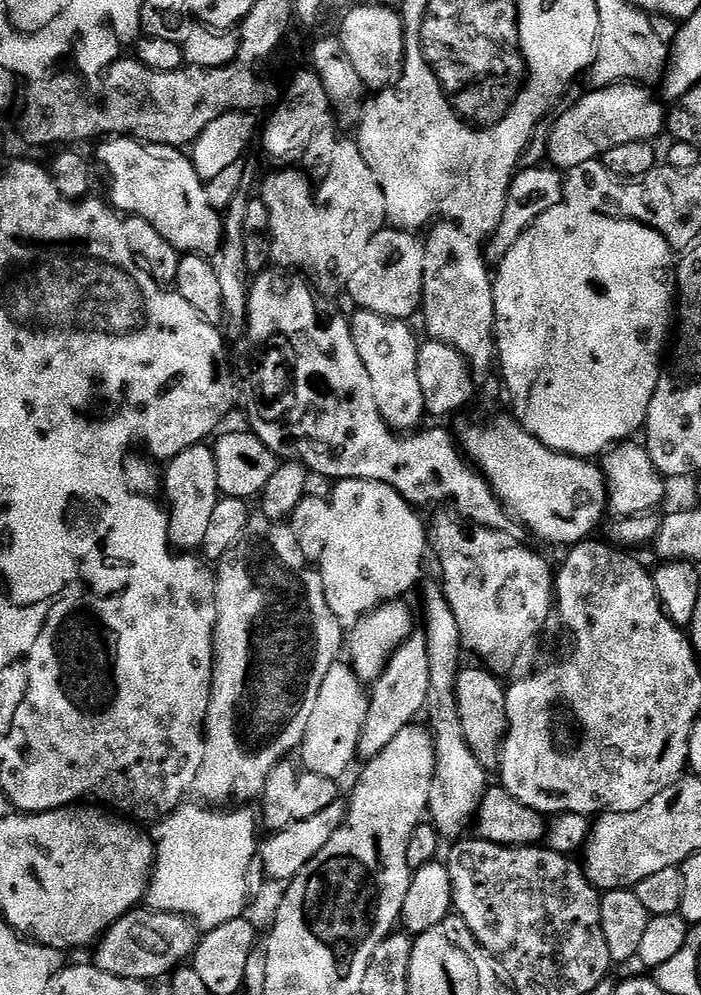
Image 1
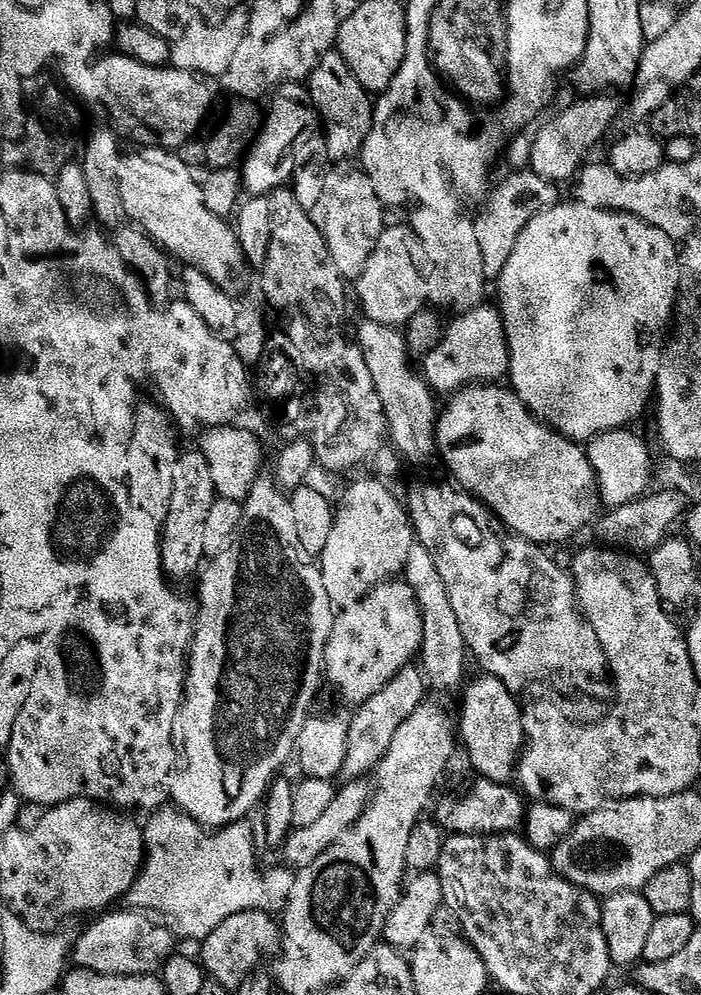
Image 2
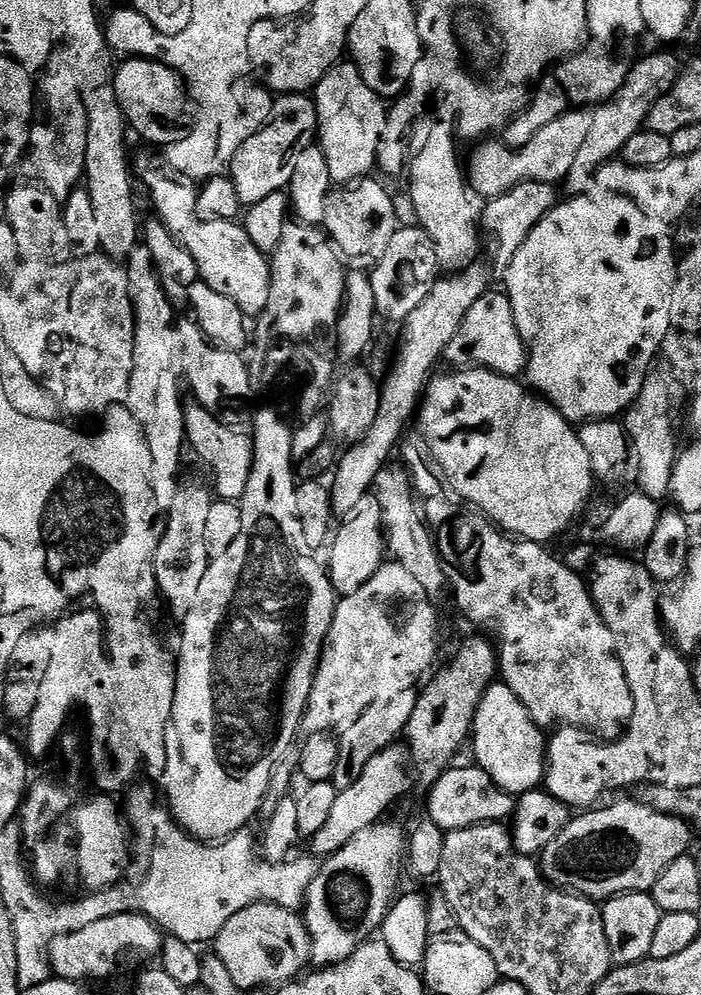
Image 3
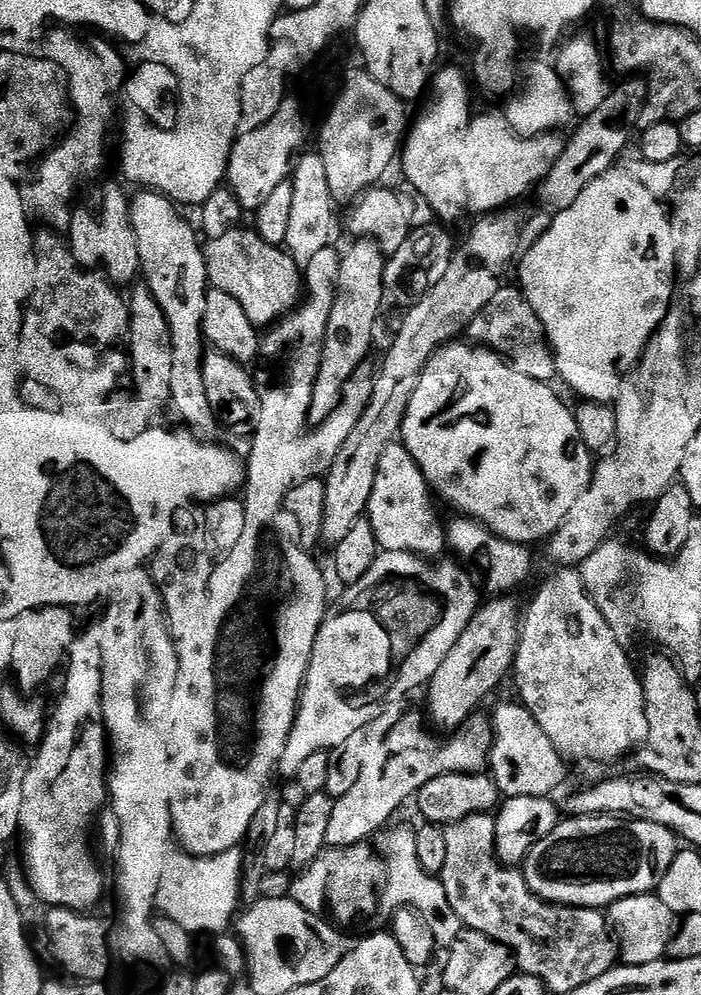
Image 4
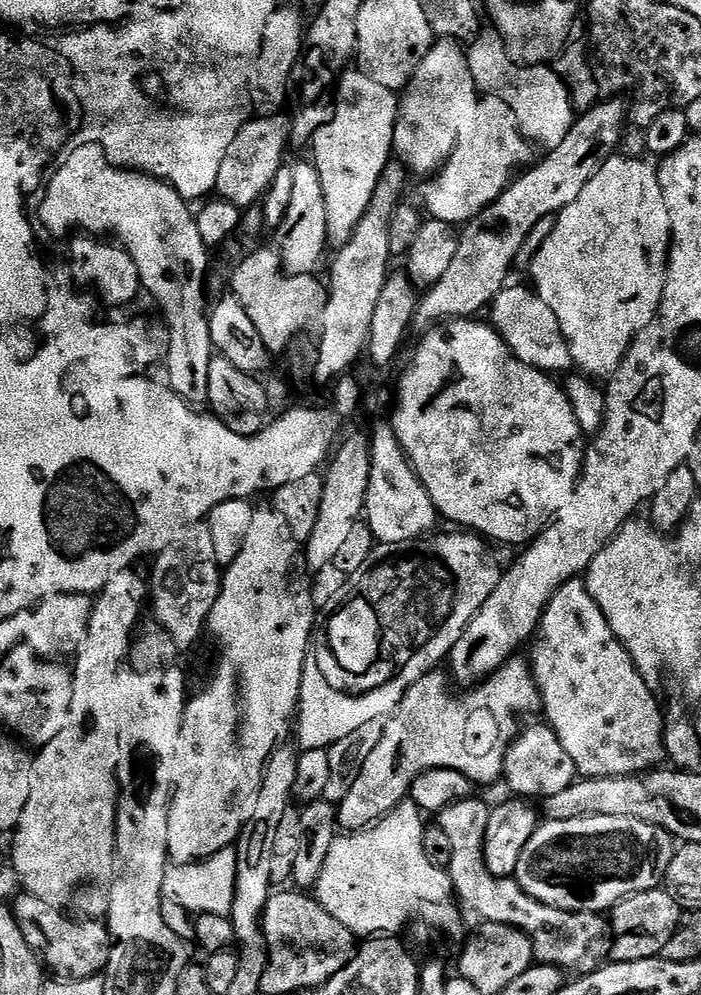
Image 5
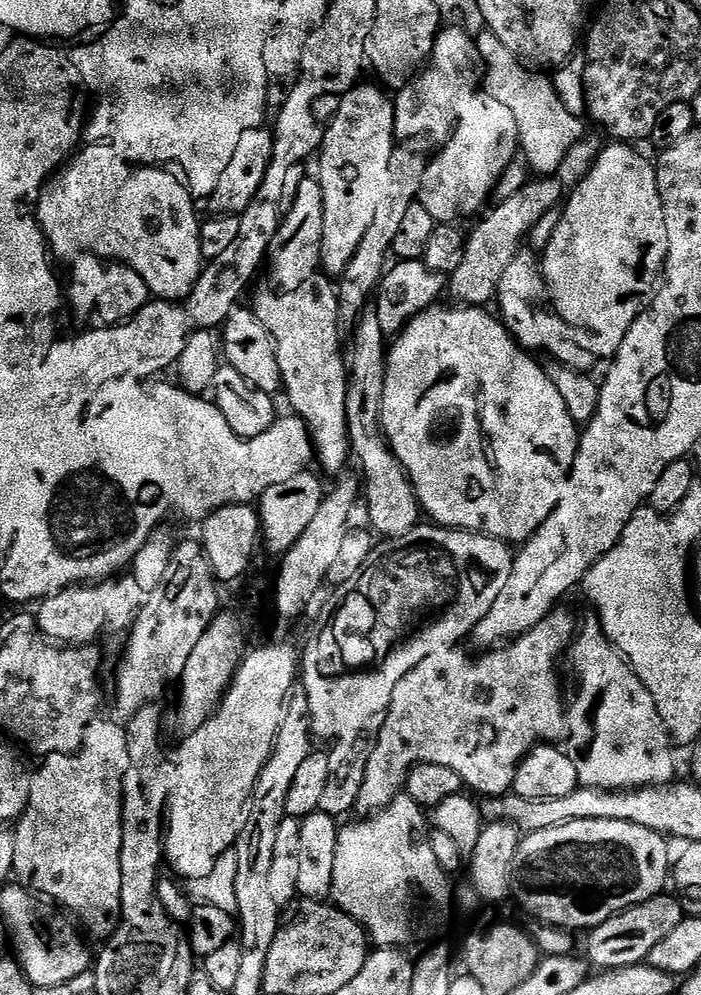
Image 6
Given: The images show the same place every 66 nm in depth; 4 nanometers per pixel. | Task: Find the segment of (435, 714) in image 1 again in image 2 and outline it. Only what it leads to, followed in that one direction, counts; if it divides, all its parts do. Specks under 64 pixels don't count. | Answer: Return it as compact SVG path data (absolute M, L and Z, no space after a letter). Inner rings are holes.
M413 543L402 576L414 590L414 598L418 598L422 614L422 646L418 664L426 677L427 687L436 692L452 692L456 687L459 689L468 660L470 664L470 653L466 638L462 638L462 630L458 627L454 606L450 606L450 594L446 594L446 586L438 574L438 566L434 566L434 558L430 558L423 544Z

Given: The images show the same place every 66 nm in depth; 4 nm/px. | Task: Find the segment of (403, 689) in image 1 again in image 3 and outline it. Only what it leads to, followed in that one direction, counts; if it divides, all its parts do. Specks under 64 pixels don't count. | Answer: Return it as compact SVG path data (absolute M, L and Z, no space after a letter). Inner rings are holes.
M415 687L402 690L386 702L370 706L370 710L366 710L366 714L358 718L358 722L354 722L349 728L339 733L334 774L331 778L333 787L339 790L354 786L354 782L362 778L362 770L366 770L366 762L370 762L370 758L374 758L374 754L378 754L383 748L393 747L399 741L396 739L399 736L401 739L405 735L410 722L410 714L414 714L417 695Z

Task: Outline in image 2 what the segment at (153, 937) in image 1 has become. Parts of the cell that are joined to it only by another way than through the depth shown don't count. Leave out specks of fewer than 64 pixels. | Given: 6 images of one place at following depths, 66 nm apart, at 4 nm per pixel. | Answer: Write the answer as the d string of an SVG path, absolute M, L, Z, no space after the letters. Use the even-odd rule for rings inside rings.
M108 910L97 915L93 919L96 921L81 934L80 941L75 941L75 967L111 976L147 976L159 973L164 963L177 951L178 940L173 929L140 910L116 911Z

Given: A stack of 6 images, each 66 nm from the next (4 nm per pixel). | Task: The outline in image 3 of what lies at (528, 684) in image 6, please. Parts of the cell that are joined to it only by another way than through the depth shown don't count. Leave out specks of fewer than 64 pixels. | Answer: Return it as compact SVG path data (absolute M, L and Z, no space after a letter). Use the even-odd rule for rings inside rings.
M403 747L383 748L378 754L374 754L374 758L370 758L370 762L366 762L366 770L362 770L362 778L358 778L354 786L339 789L334 806L331 807L330 818L322 826L322 830L310 839L310 852L313 857L332 856L342 850L342 846L346 846L346 842L350 842L354 834L366 830L385 817L384 811L408 788L408 772L404 769L404 760L406 764L406 752Z

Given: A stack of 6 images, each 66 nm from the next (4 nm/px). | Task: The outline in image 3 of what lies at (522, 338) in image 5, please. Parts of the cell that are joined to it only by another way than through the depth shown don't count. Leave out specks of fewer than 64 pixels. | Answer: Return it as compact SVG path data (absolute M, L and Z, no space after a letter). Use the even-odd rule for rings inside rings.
M489 290L485 296L478 298L478 302L474 302L466 314L462 326L458 326L458 334L454 334L448 349L444 351L443 359L449 360L452 363L449 365L460 370L475 366L489 368L503 376L519 377L528 365L528 351L518 334L508 295L500 290Z

